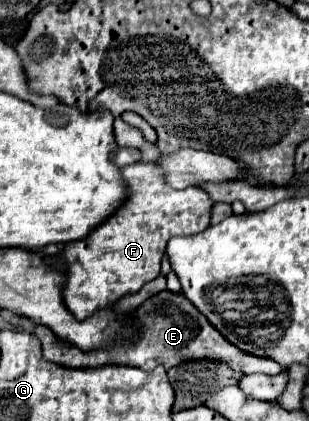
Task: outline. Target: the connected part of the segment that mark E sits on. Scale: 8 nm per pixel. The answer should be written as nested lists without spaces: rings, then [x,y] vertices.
[[[160,291],[152,297],[148,297],[140,307],[128,311],[124,315],[124,321],[128,327],[134,329],[136,337],[126,341],[126,339],[118,339],[114,345],[104,347],[104,349],[92,349],[88,353],[80,351],[78,347],[64,343],[62,339],[58,339],[48,327],[44,325],[36,325],[34,333],[42,343],[42,355],[48,361],[54,361],[58,365],[64,367],[102,367],[102,365],[130,365],[130,367],[140,367],[144,371],[152,371],[158,365],[172,369],[184,361],[194,361],[194,359],[210,359],[210,361],[220,361],[226,363],[228,367],[232,367],[234,371],[240,373],[264,373],[264,375],[278,375],[280,371],[288,371],[288,367],[274,363],[274,359],[258,359],[256,355],[248,355],[244,351],[240,351],[236,345],[228,343],[228,339],[224,339],[220,335],[220,331],[216,331],[212,327],[212,323],[208,323],[208,319],[184,297],[184,293],[172,293],[172,291]]]

